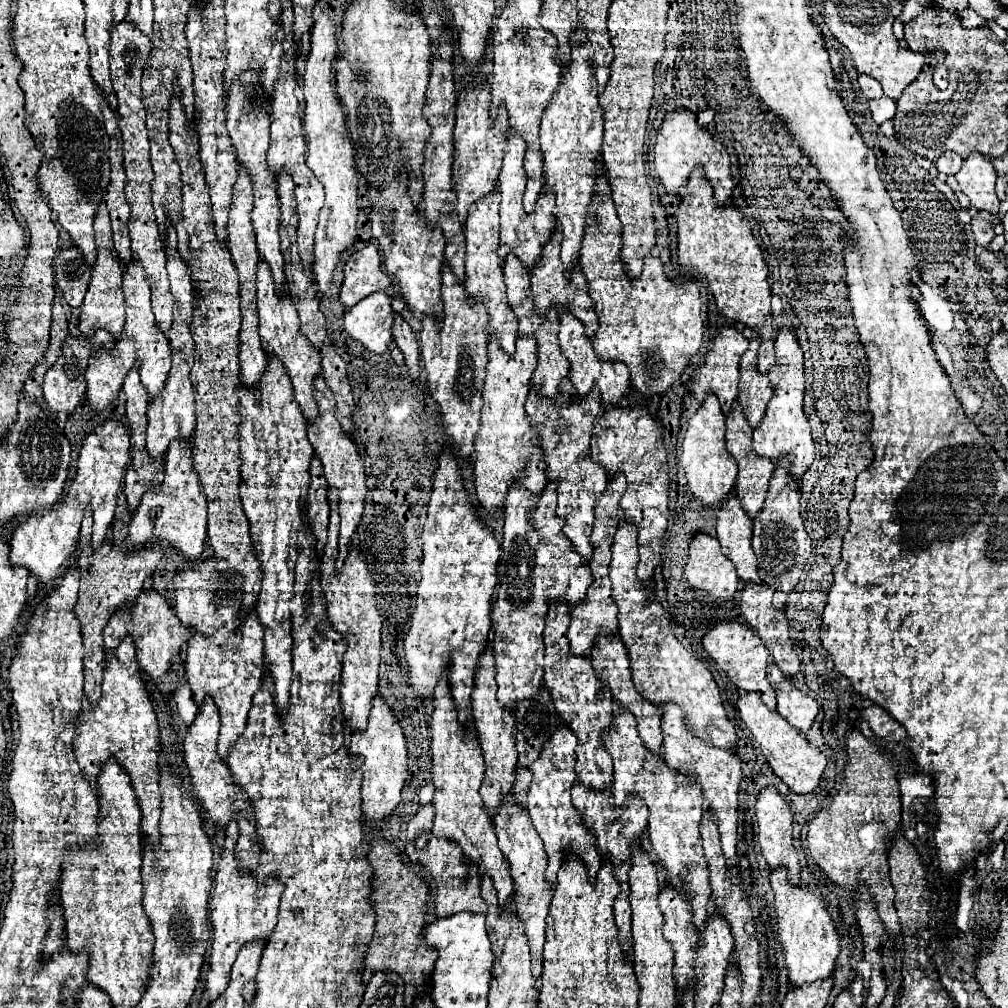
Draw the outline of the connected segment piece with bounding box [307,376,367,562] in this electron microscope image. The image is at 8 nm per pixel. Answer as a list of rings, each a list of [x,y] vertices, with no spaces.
[[[323,376],[315,378],[315,400],[319,406],[319,414],[315,420],[307,422],[307,432],[309,432],[309,442],[315,448],[315,454],[319,456],[319,460],[323,462],[325,468],[325,478],[327,484],[337,492],[339,496],[339,516],[341,516],[341,534],[339,534],[339,562],[343,562],[343,558],[347,558],[349,554],[349,542],[351,536],[361,520],[363,514],[363,498],[365,498],[365,472],[363,472],[363,460],[357,452],[357,446],[353,442],[353,438],[349,434],[343,432],[337,416],[335,416],[335,400],[333,394],[329,390],[329,386],[325,384]]]

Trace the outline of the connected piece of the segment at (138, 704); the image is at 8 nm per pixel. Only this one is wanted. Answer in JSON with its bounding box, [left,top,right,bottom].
[73,636,161,844]

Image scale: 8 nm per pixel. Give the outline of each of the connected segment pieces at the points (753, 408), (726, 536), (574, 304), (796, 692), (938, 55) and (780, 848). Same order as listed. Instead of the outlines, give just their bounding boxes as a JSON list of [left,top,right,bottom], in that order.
[[737,334,773,428],[717,492,761,584],[531,226,597,338],[767,664,819,732],[933,48,949,90],[755,786,801,886]]

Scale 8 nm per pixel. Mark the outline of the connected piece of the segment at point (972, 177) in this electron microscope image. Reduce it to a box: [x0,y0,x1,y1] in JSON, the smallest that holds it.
[955,152,999,214]

